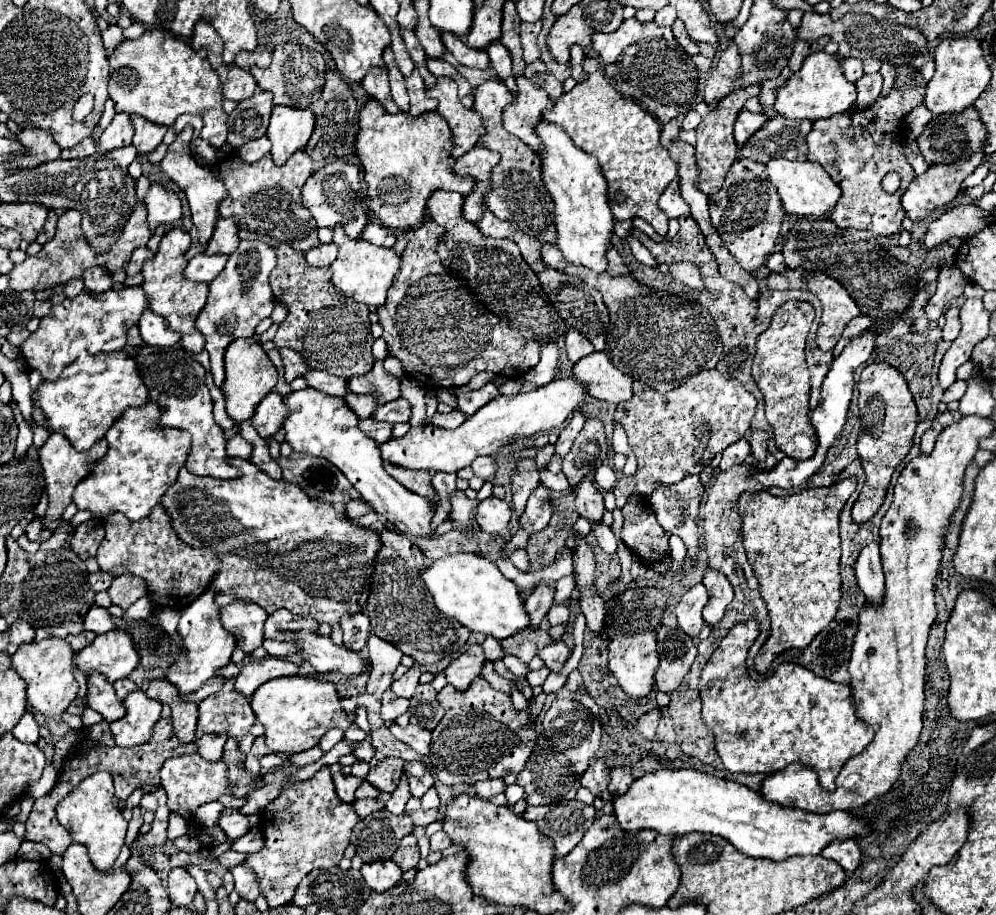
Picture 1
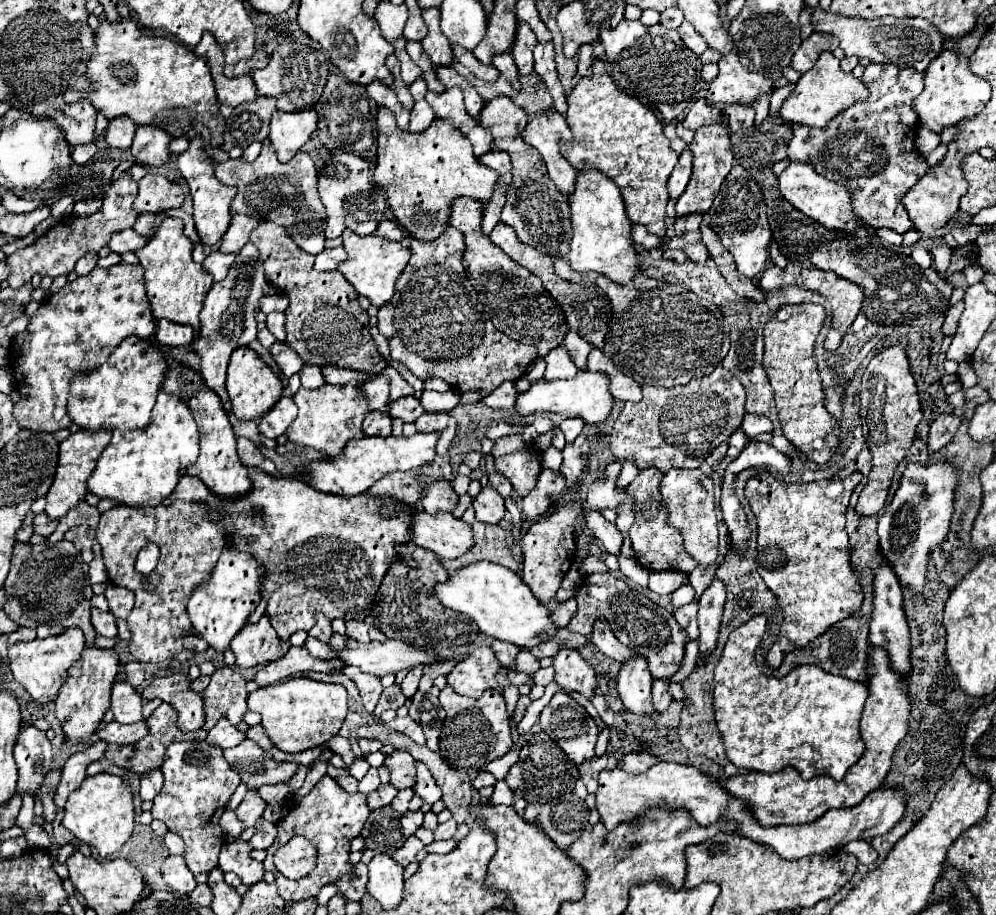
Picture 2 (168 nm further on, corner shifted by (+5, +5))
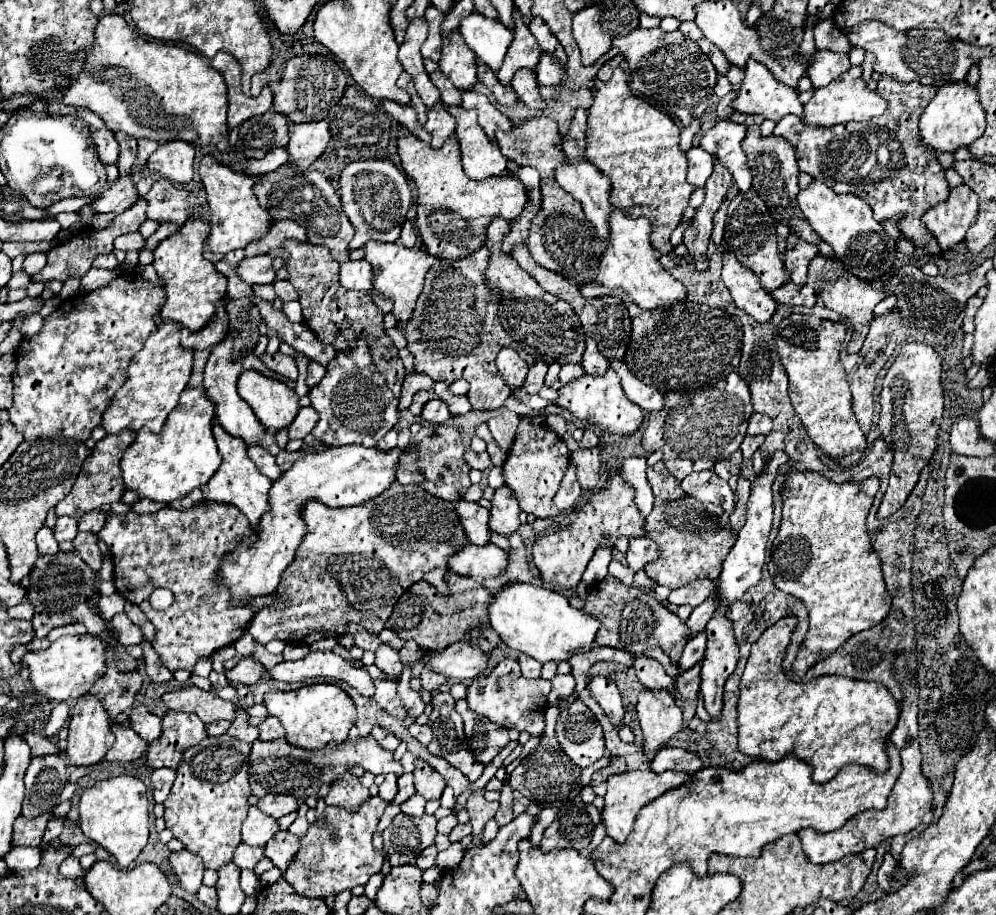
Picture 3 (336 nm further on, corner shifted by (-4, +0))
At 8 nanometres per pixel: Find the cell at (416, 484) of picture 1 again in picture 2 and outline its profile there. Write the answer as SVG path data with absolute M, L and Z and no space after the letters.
M441 480L425 490L425 494L417 502L417 506L429 514L437 514L437 512L453 512L457 502L459 502L459 496L451 488L451 484Z

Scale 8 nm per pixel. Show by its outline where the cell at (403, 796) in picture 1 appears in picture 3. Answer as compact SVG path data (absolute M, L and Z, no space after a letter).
M414 795L408 801L404 801L400 805L400 809L402 809L402 813L406 813L410 817L420 817L420 815L424 815L424 803L426 803L426 799L422 799L422 795Z

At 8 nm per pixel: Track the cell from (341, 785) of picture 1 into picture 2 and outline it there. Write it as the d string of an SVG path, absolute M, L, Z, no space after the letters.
M327 766L327 776L331 776L343 790L347 792L357 792L357 780L345 770L345 768L335 768L335 766Z

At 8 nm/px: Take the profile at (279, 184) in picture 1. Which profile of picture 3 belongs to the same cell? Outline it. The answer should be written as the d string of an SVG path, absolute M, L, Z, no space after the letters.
M284 163L276 171L270 171L266 175L260 175L252 187L254 195L258 197L260 205L270 213L272 221L280 219L294 219L298 221L308 235L308 241L314 245L328 247L332 257L336 261L348 259L348 243L354 235L354 229L350 227L350 221L346 219L340 197L330 183L330 179L324 177L320 171L298 171L294 165Z

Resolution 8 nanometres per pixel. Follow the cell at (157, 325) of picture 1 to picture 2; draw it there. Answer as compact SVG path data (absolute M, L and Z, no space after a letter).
M159 320L157 324L157 340L167 346L187 346L193 342L193 328L183 324L173 324L169 320Z

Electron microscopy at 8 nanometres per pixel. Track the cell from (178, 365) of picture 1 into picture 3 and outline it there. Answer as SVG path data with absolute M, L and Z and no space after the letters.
M214 417L214 423L212 423L212 431L214 431L218 451L222 455L222 463L216 469L216 473L212 475L210 483L200 487L202 493L204 493L204 499L220 501L220 503L228 503L228 505L238 507L248 517L250 525L256 527L258 517L270 509L270 505L268 505L268 489L272 487L272 481L266 475L262 475L258 471L258 467L254 465L254 461L248 457L246 443L240 437L230 437L230 433L222 429L222 425L218 423L216 417Z

